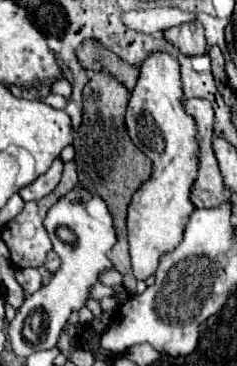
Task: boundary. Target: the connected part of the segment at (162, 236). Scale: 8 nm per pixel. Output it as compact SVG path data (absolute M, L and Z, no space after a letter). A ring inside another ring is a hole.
M151 54L143 66L137 86L129 98L125 124L135 146L153 162L153 176L133 194L127 208L127 240L133 274L147 280L155 274L161 254L171 252L183 240L183 228L195 206L189 200L197 176L197 142L195 120L185 114L179 64L173 56ZM137 224L137 226L135 226ZM153 224L153 226L139 226Z

